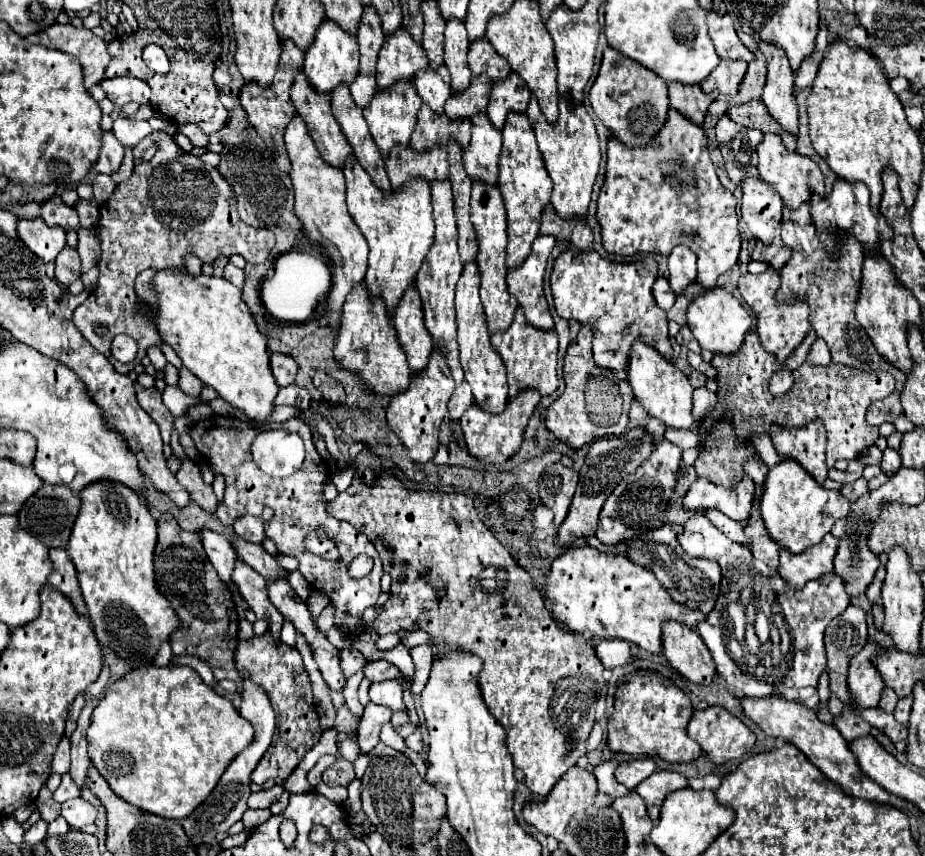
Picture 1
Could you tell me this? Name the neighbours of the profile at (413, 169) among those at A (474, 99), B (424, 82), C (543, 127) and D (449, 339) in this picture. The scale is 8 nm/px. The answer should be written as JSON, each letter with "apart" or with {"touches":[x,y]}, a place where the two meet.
{"A":"apart","B":"apart","C":"apart","D":{"touches":[438,180]}}

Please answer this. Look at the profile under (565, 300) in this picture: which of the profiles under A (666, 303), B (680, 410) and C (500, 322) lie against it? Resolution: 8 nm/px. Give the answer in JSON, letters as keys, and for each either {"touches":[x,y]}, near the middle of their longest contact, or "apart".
{"A":{"touches":[654,299]},"B":{"touches":[646,344]},"C":"apart"}

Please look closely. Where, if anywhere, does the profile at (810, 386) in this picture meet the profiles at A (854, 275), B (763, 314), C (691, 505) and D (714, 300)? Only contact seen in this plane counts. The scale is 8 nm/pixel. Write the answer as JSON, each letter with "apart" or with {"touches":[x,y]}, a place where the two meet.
{"A":{"touches":[870,370]},"B":{"touches":[763,346]},"C":{"touches":[719,484]},"D":{"touches":[739,348]}}

